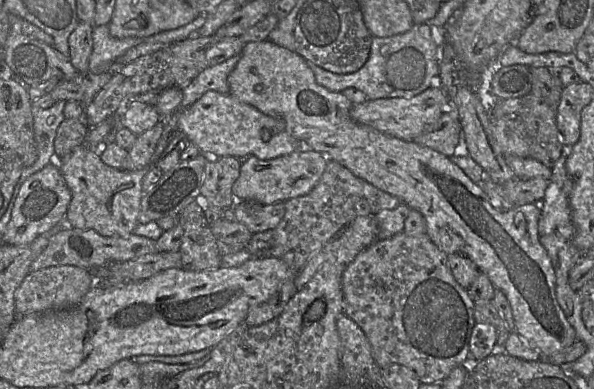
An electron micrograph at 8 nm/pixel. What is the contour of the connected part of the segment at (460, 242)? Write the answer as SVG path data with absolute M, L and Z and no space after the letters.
M268 40L245 44L237 65L228 76L228 84L231 95L266 115L282 119L288 133L311 150L323 154L327 162L338 162L356 177L397 197L410 209L419 211L426 222L425 234L441 251L447 255L468 257L480 272L488 276L494 287L505 294L512 309L514 331L540 353L541 359L547 360L576 340L575 331L556 300L551 260L538 239L539 203L498 211L490 204L479 184L474 183L449 157L414 141L391 137L353 121L349 115L353 104L342 92L332 92L319 85L302 56Z

